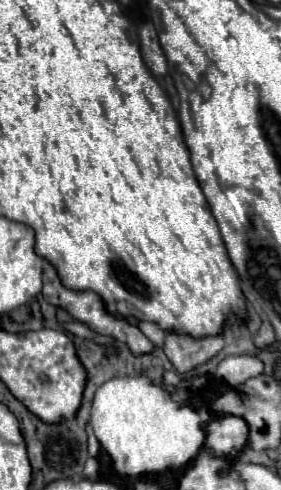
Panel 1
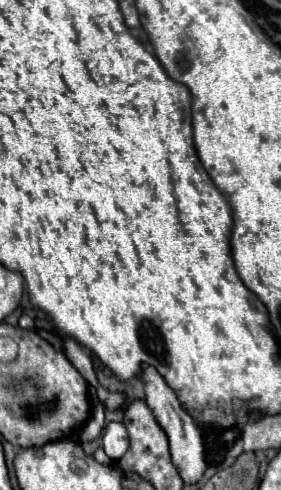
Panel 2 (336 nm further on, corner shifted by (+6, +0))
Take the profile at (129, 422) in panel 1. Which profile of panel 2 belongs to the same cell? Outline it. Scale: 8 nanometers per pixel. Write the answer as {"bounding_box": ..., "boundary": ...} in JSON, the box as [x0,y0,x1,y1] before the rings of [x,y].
{"bounding_box":[104,422,128,460],"boundary":[[[110,422],[104,432],[104,452],[112,460],[120,460],[124,452],[128,450],[128,430],[124,428],[122,422]]]}

